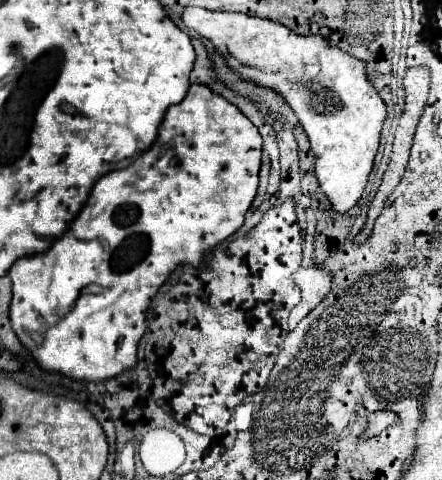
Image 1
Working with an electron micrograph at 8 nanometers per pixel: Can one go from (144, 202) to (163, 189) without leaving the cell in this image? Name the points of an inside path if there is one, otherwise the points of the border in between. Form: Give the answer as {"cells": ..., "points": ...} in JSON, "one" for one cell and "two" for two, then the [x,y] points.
{"cells":"one","points":[[155,197]]}

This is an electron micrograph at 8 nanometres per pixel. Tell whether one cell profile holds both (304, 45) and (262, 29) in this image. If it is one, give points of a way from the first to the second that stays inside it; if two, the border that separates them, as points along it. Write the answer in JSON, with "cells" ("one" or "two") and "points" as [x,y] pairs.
{"cells":"one","points":[[301,45]]}

